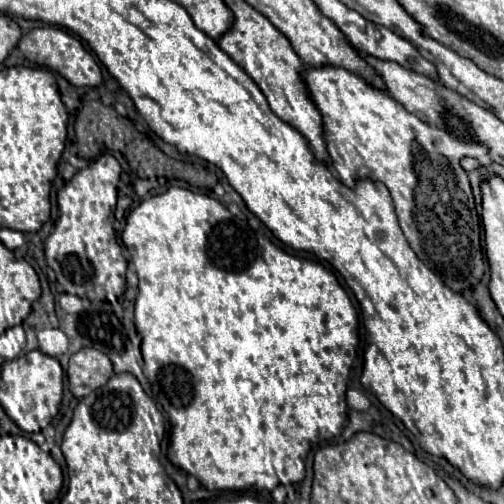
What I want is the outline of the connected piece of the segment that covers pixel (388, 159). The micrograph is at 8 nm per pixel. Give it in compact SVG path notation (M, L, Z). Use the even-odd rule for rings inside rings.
M309 66L303 74L309 98L317 106L323 120L323 136L331 156L331 166L335 168L339 180L353 188L355 178L379 180L391 192L399 226L405 232L415 254L443 278L443 282L461 292L463 288L475 286L483 276L481 242L479 242L479 216L475 212L475 200L469 186L467 172L461 168L459 160L463 156L477 158L477 144L463 144L453 140L441 128L431 128L431 124L419 120L415 114L407 112L399 102L395 102L387 92L367 84L355 72L339 66Z

